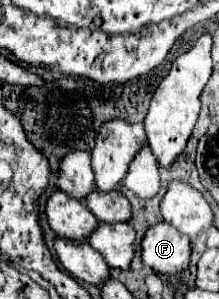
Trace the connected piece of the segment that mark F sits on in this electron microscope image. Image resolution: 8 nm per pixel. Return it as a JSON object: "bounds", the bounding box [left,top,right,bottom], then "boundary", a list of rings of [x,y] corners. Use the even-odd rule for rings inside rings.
{"bounds":[141,220,191,276],"boundary":[[[161,220],[151,226],[141,240],[143,264],[167,276],[187,268],[191,256],[189,238],[177,232],[169,222]]]}

